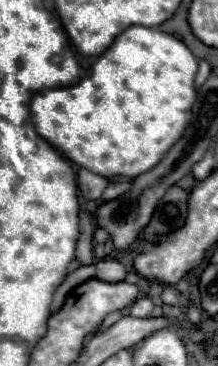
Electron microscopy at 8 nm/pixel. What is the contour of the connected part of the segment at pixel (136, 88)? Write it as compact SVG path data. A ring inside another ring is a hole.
M133 25L129 29L125 29L115 41L113 45L97 59L97 63L93 65L93 71L89 77L85 77L81 83L73 85L73 87L61 87L61 89L49 89L43 93L37 93L31 101L31 121L37 129L37 133L41 137L45 137L55 149L59 149L69 161L73 161L79 167L85 167L101 177L137 177L149 169L153 169L163 155L179 141L179 137L183 135L183 131L187 129L189 121L191 121L191 107L195 103L195 75L197 75L197 59L195 55L187 49L187 45L179 39L175 39L173 35L167 35L158 27L141 27L141 25Z

